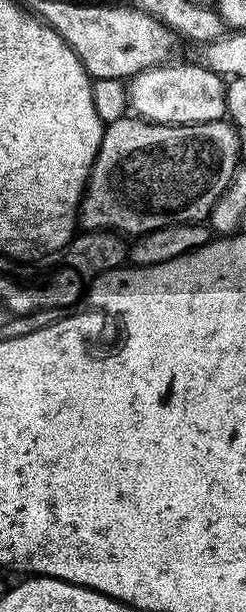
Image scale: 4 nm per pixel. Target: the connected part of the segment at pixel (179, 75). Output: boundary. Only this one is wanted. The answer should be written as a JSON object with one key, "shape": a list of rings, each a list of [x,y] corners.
{"shape":[[[177,62],[153,66],[150,70],[140,70],[128,83],[128,105],[138,118],[146,118],[148,122],[164,122],[167,126],[183,124],[199,124],[200,122],[220,122],[226,117],[225,87],[226,79],[220,74],[211,72],[204,64],[192,66],[189,62]]]}

